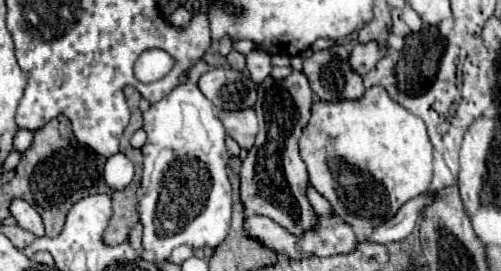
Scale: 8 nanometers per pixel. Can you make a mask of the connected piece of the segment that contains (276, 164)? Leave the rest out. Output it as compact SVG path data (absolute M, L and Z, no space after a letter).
M293 70L285 80L273 80L267 78L259 86L259 96L255 102L255 114L259 118L259 134L255 138L253 148L249 150L247 158L241 166L241 200L245 204L247 214L261 214L283 226L293 236L303 236L309 230L317 230L317 214L307 198L307 168L305 162L299 156L299 136L309 120L309 110L313 102L313 92L309 88L307 76L303 72Z

